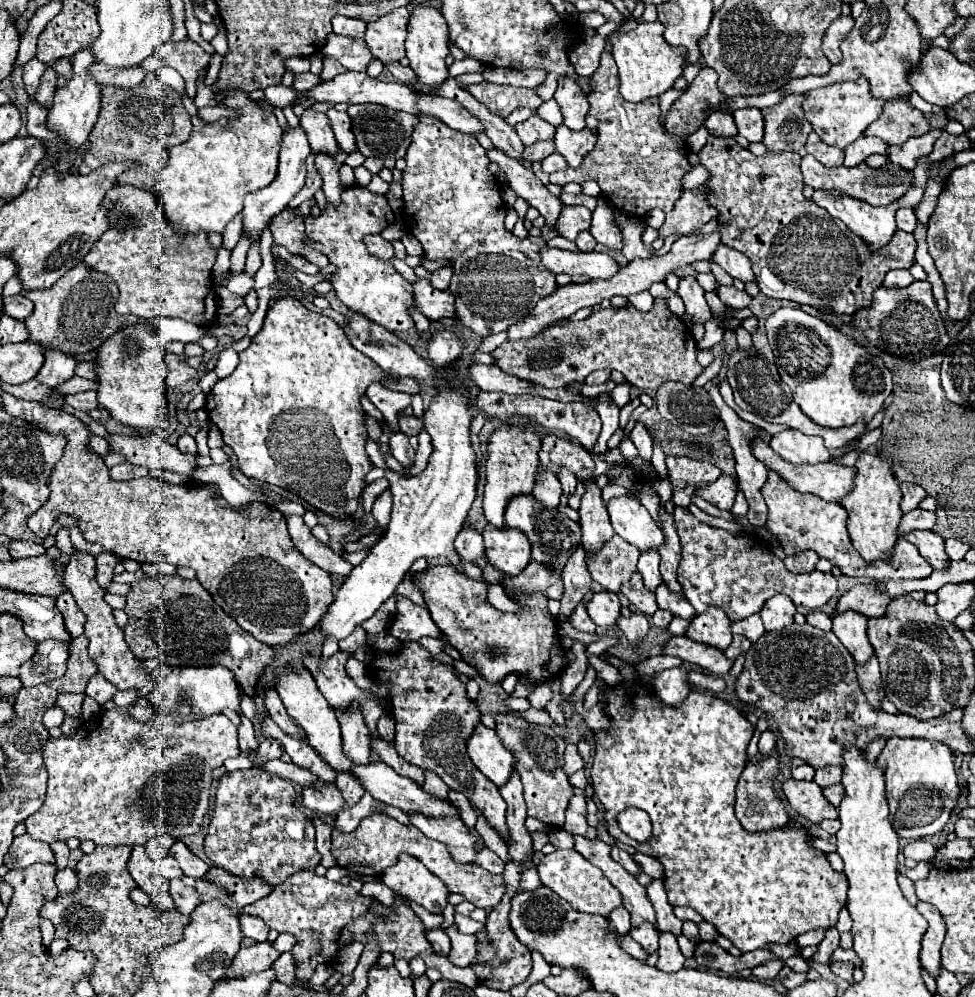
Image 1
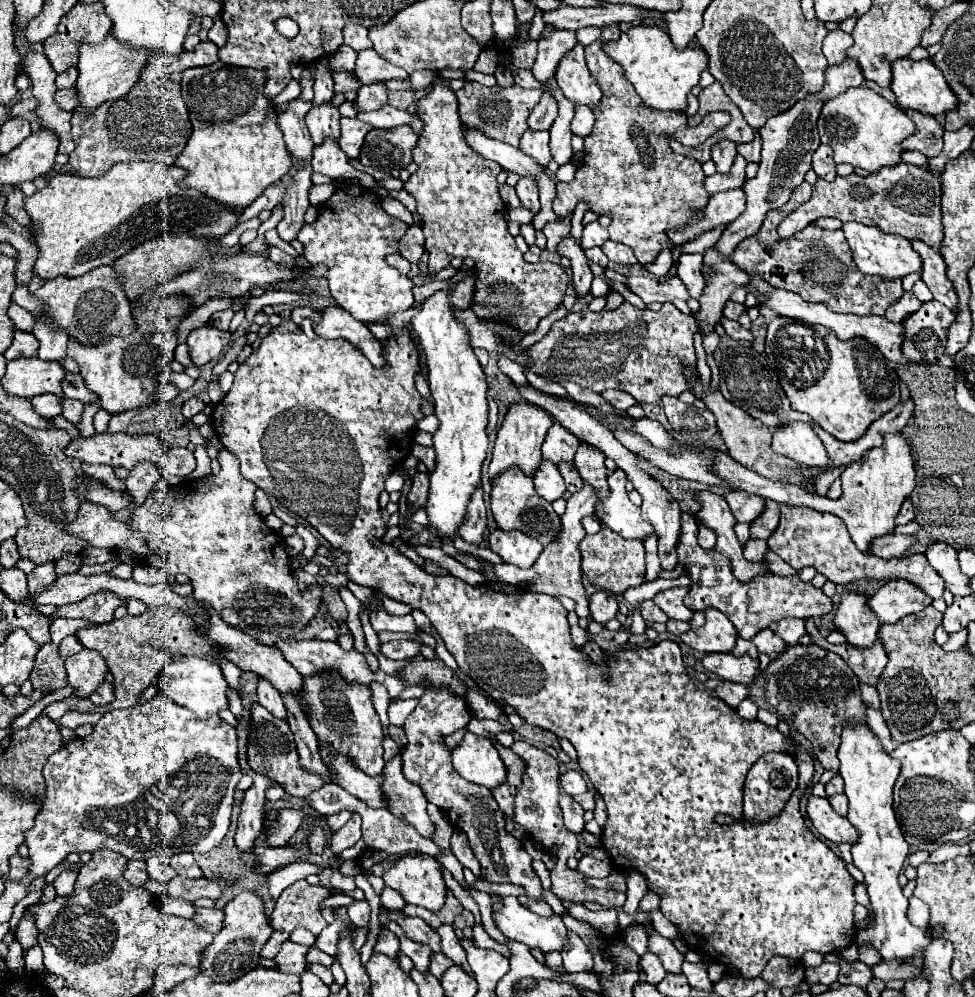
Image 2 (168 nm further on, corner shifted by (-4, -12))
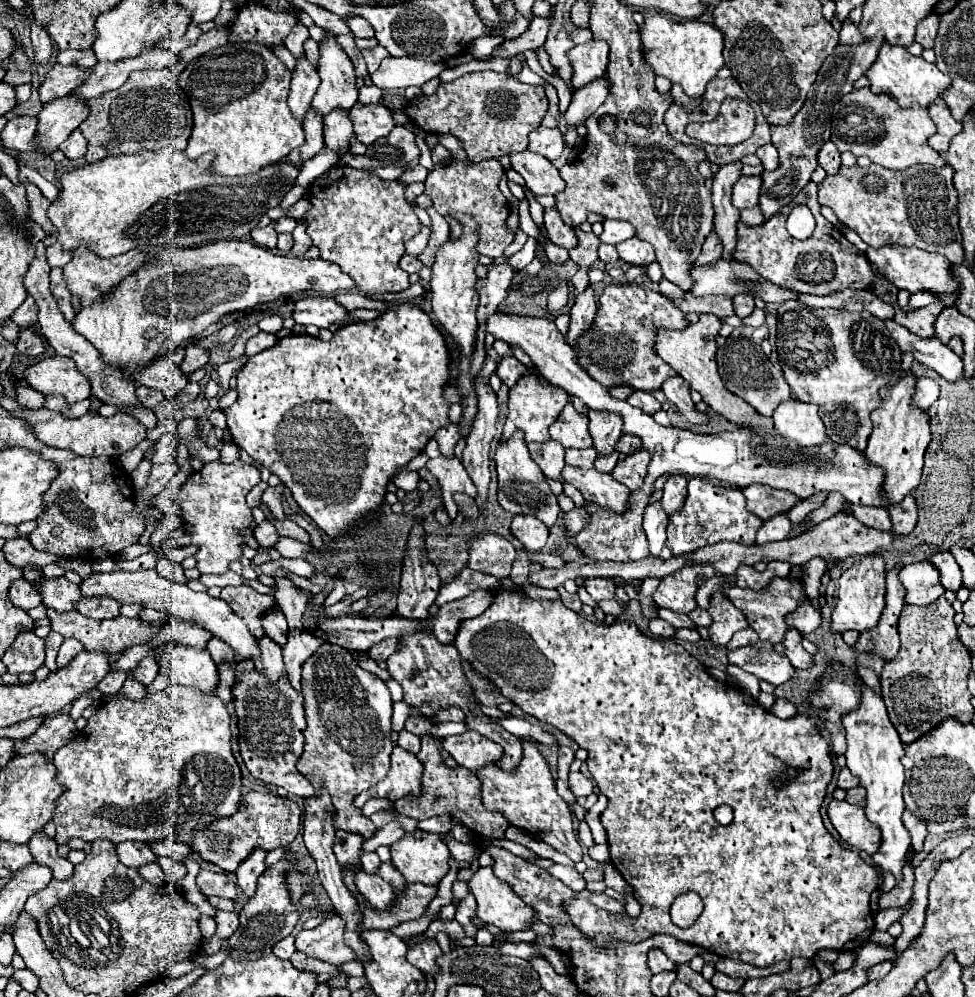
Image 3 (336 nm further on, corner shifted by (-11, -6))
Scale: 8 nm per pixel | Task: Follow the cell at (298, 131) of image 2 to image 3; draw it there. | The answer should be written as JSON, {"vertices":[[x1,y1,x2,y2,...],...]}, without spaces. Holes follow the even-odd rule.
{"vertices":[[298,58,292,74,292,88,288,96,288,106,292,114,302,120,308,112,308,106,316,94,316,86,320,84,320,78,316,74,316,66,308,62,308,58]]}

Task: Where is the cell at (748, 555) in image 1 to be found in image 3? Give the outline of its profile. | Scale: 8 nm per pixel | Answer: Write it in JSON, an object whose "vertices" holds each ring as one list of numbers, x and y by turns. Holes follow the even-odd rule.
{"vertices":[[774,578,770,582,770,586,760,590,760,592,744,590,744,588,738,588,738,586,734,586,734,588,724,586,722,592,728,594,732,604,742,610,742,614,750,622,750,628,754,628,758,632,760,640,768,640,772,644,780,644,784,640,784,634,788,632,788,624,784,622,784,616,788,612,792,612,800,602,806,600,806,592,804,592,802,582,792,582,788,578]]}

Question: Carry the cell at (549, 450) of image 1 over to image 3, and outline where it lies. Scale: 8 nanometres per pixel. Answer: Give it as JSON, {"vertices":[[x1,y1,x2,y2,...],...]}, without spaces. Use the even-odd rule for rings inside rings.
{"vertices":[[566,404,560,416,550,426,550,436,560,442,564,448,590,448,592,436,588,432,588,418,574,410,572,404]]}

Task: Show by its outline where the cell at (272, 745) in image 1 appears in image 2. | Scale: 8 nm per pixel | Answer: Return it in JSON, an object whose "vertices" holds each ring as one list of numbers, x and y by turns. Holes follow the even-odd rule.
{"vertices":[[255,774,253,776,253,786,243,792,243,802,241,802,241,814,237,820,237,834,235,834,235,844,241,852,247,852,253,848,253,840,259,836,263,828,263,812,265,812,265,792,273,786,275,782,265,776,265,774]]}

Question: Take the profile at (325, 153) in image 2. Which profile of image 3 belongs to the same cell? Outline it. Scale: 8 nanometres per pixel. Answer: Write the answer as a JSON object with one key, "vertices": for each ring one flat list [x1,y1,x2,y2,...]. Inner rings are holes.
{"vertices":[[332,110,324,116,324,142,330,150,348,150,350,136,354,132,354,124,346,110]]}

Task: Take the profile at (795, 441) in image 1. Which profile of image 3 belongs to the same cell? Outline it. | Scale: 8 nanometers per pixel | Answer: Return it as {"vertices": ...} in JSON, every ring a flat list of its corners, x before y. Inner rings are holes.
{"vertices":[[798,398,784,400,774,410,774,428,800,446,818,446,826,442,826,430,818,416,818,406]]}

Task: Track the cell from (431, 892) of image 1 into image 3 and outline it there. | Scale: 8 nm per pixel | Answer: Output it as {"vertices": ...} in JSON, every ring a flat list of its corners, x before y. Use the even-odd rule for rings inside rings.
{"vertices":[[416,830,390,846,392,864,402,872,408,884,438,884,448,872,448,846,440,834]]}

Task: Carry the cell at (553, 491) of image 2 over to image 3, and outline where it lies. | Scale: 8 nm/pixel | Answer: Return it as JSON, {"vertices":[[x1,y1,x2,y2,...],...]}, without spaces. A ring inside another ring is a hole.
{"vertices":[[550,440,550,442,544,442,544,444,530,442,528,448,530,448,532,460,538,462,544,476,556,478,556,480,562,482,560,470,564,468,564,446,560,446,556,440]]}

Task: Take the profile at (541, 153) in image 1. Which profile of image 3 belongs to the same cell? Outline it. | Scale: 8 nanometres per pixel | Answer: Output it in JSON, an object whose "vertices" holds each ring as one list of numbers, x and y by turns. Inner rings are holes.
{"vertices":[[602,76,596,82,588,82,586,86,578,88,574,92,574,96,572,96,572,102,570,102,568,110,566,110,566,122,568,122,568,126,570,124,574,124,574,126,584,124,584,120,592,112,596,112,596,108,606,100,608,86,610,86,608,78]]}

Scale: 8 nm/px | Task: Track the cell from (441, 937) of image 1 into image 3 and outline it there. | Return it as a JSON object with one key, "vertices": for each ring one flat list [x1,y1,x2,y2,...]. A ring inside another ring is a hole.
{"vertices":[[360,870,356,874,356,886,358,892,380,910,386,910,392,904,392,898,396,898,396,890,388,886,388,882,384,882,378,874,366,874,364,870]]}

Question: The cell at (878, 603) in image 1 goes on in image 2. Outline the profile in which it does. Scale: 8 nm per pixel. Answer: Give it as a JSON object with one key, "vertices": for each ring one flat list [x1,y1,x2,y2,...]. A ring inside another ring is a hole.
{"vertices":[[891,580,869,598,869,608,881,624,895,624,903,616,921,612,929,604,931,598,907,580]]}

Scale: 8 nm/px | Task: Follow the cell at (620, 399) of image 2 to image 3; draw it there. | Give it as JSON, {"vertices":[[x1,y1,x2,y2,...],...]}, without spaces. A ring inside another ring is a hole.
{"vertices":[[636,390,630,398,628,398,628,404,640,408,644,414,656,414,662,410,662,404,650,394,650,392,644,392,644,390]]}

